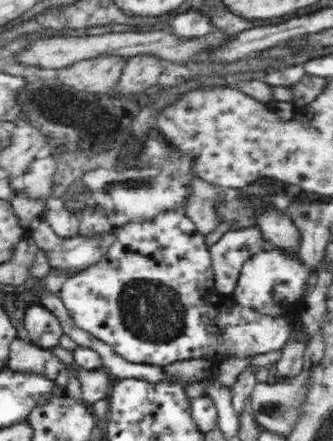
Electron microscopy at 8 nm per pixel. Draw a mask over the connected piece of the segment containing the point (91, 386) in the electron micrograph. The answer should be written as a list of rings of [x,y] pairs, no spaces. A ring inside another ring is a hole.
[[[60,347],[51,350],[60,361],[66,364],[66,367],[73,373],[80,383],[85,400],[88,403],[96,403],[100,398],[109,396],[113,390],[113,377],[106,372],[105,368],[84,369],[78,365],[74,359],[73,351],[66,351]]]

